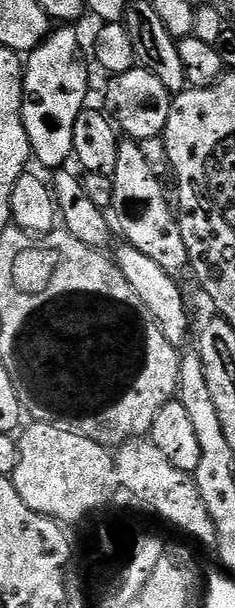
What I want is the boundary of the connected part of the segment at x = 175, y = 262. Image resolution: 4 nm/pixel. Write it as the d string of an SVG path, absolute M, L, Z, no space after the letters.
M125 139L118 144L115 155L115 171L111 174L111 203L105 210L105 218L110 230L121 236L126 245L143 251L147 259L152 259L172 275L179 275L189 269L187 247L183 247L183 237L177 230L177 219L171 208L171 201L165 198L165 189L156 177L154 166L143 159L140 144Z

